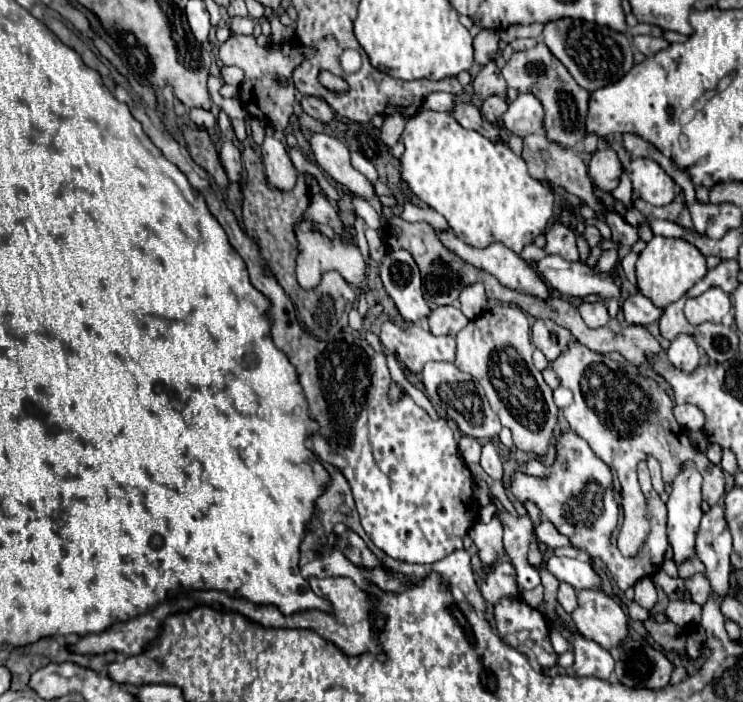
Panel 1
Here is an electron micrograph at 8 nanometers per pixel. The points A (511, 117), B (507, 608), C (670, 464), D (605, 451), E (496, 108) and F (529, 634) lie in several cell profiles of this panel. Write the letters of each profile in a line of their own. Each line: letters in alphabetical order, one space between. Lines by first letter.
A
B F
C D
E

